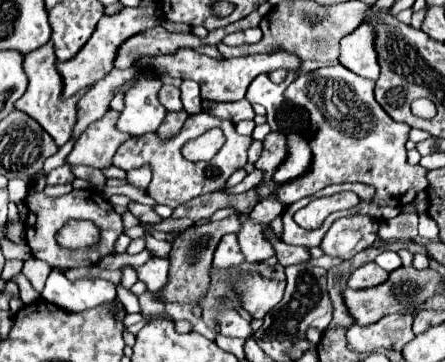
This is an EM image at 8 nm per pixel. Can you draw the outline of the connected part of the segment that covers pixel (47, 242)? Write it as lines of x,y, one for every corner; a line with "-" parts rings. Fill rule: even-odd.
83,188
83,190
73,190
61,198
49,198
45,194
31,194
27,198
27,220
25,220
25,240
31,248
31,254
43,262
47,262
53,268
69,270
69,268
81,268
81,266
95,266
101,262
101,258
115,254
115,242
123,232
123,220
121,216
113,210
113,206
103,198
103,194
97,188
-
69,218
85,218
97,222
101,228
101,246
97,250
81,250
81,252
65,252
57,248
55,242
55,232
65,224

